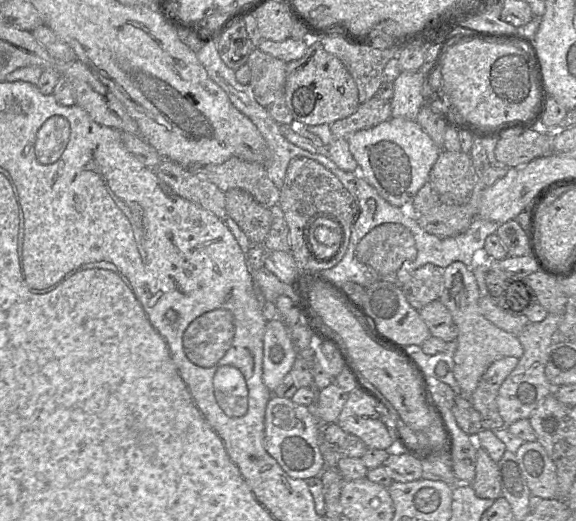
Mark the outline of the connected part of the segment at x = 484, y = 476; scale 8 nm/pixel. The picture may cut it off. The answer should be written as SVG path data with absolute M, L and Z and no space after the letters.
M482 447L477 448L475 477L470 485L479 498L495 500L502 497L498 464Z

